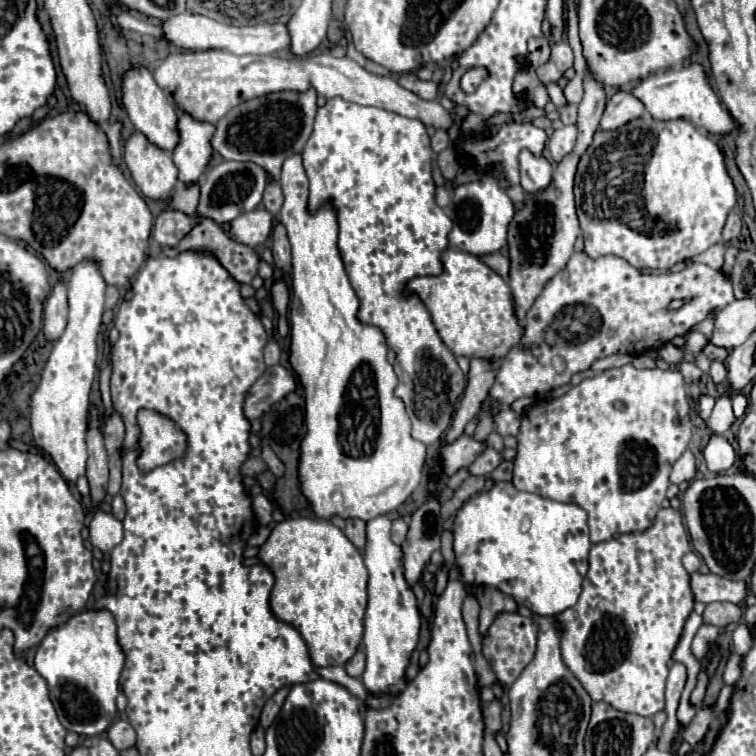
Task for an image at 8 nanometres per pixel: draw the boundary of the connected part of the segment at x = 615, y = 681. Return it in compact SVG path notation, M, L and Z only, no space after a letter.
M667 507L659 509L649 529L625 533L617 539L603 541L591 547L589 571L583 581L583 593L575 607L557 615L563 625L561 653L565 665L581 681L593 701L605 701L623 713L653 717L663 711L665 679L673 649L681 637L683 625L693 611L693 593L689 573L681 557L691 551L690 536L681 513Z

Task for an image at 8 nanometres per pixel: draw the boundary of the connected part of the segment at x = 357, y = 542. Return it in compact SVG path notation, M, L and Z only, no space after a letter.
M345 519L345 535L349 537L349 541L359 549L363 551L365 547L365 521L361 519Z

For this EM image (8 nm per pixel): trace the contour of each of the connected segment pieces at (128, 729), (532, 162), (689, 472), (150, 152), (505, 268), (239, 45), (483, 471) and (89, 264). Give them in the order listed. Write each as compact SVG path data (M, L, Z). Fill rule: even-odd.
M115 721L109 727L107 735L109 735L109 741L113 743L113 747L119 751L135 747L135 731L127 721Z
M525 149L519 155L519 165L521 165L521 187L525 189L525 193L531 195L551 185L553 169L545 157L535 157L531 151Z
M687 449L673 465L673 471L671 471L671 483L679 485L681 481L691 481L695 477L697 469L695 469L695 457L693 453Z
M133 131L131 137L125 141L125 151L123 151L123 161L137 185L137 189L145 195L151 197L155 201L159 199L167 199L169 193L173 191L175 183L177 183L177 167L173 163L171 157L165 157L165 151L159 149L157 145L153 145L151 141L147 141L147 137L139 131Z
M491 253L487 257L481 257L493 271L497 271L505 281L509 281L509 259L507 259L507 253Z
M181 13L175 17L169 17L163 23L165 37L183 49L225 49L235 55L245 55L245 53L255 53L255 55L273 55L275 51L287 51L291 47L291 37L289 31L283 23L263 23L263 25L253 25L253 27L233 27L233 25L223 25L219 21L207 19L203 15L191 15L191 13Z
M485 449L471 465L469 465L469 473L471 475L489 475L495 467L499 467L503 463L503 457L499 451L495 449Z
M95 259L77 263L71 271L67 283L69 289L69 319L63 335L55 341L55 347L45 363L37 391L31 397L31 431L35 445L41 447L57 465L59 473L75 483L85 475L87 467L87 409L89 391L95 377L97 361L97 337L101 329L101 319L105 313L105 289L107 283L99 271Z

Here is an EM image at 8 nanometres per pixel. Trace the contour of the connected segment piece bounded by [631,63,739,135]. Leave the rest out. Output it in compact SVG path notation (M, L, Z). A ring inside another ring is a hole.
M691 63L681 69L665 69L665 71L651 73L631 93L645 105L645 109L657 121L669 121L669 119L683 117L695 123L697 127L703 127L709 135L727 135L739 129L739 123L721 103L719 93L715 93L705 69L699 63Z

